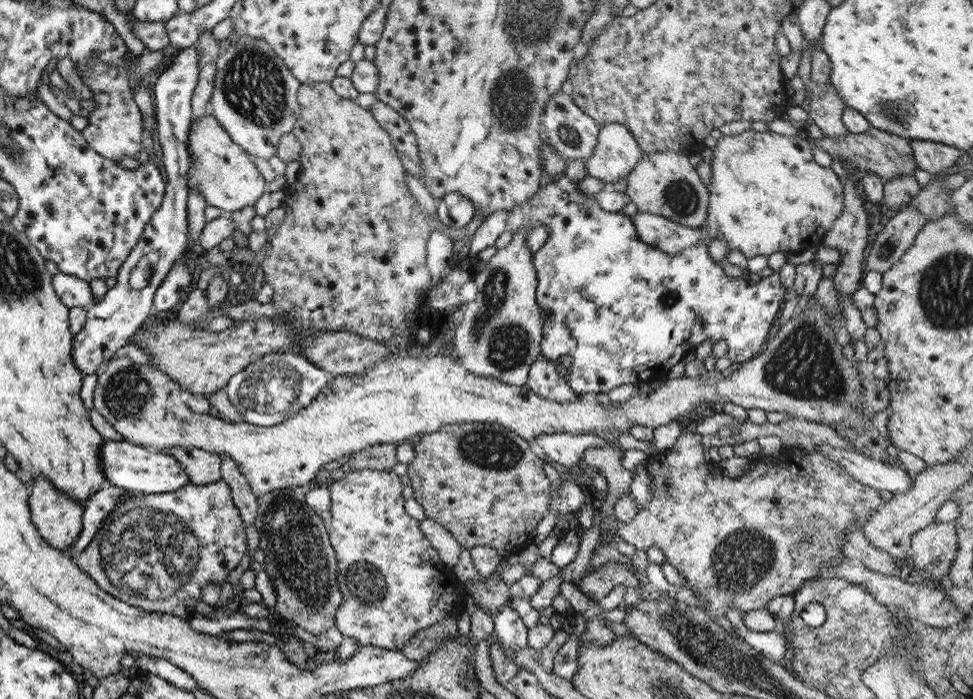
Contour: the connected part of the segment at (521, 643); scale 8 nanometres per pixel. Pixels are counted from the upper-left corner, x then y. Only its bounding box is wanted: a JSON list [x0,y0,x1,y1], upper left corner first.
[493,602,526,659]

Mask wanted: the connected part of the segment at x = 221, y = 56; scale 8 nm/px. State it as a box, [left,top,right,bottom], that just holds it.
[209,34,300,160]

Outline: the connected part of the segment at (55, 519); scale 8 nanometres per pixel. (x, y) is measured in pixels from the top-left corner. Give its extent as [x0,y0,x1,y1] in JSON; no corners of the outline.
[28,477,83,553]

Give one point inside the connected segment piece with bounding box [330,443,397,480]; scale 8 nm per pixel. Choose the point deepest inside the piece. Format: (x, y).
(380, 456)

